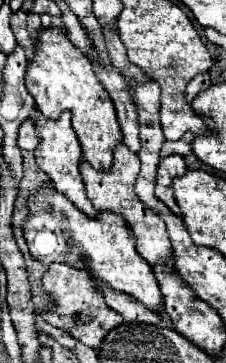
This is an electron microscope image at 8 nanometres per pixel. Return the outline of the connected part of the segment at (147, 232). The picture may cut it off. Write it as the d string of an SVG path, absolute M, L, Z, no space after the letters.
M122 142L116 144L116 148L114 148L114 160L112 160L110 170L94 170L84 158L80 160L80 176L82 176L88 198L94 204L94 208L96 210L112 210L112 212L124 216L128 226L132 228L132 232L136 236L138 254L152 266L166 264L168 258L172 256L172 246L170 246L170 240L168 240L168 232L166 232L166 226L164 226L162 218L156 212L152 212L148 206L144 206L134 192L138 170L140 170L138 156L134 152L130 152L126 148L126 144L122 144Z

